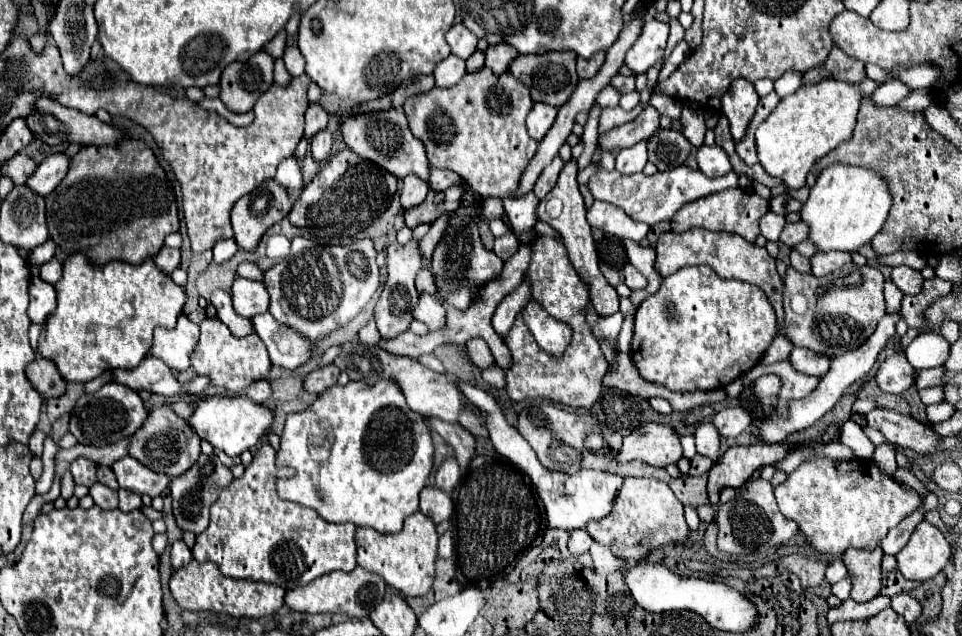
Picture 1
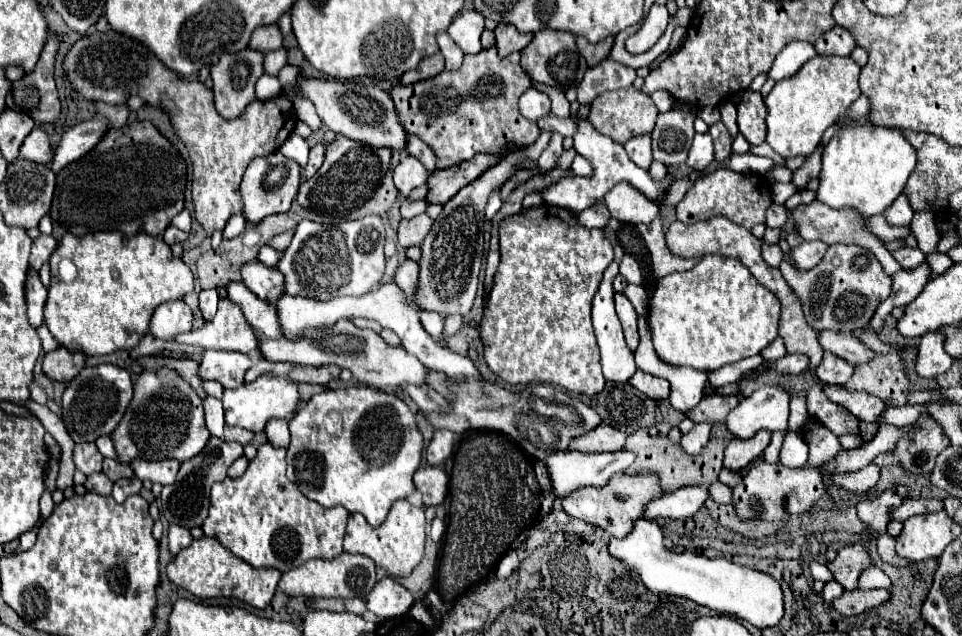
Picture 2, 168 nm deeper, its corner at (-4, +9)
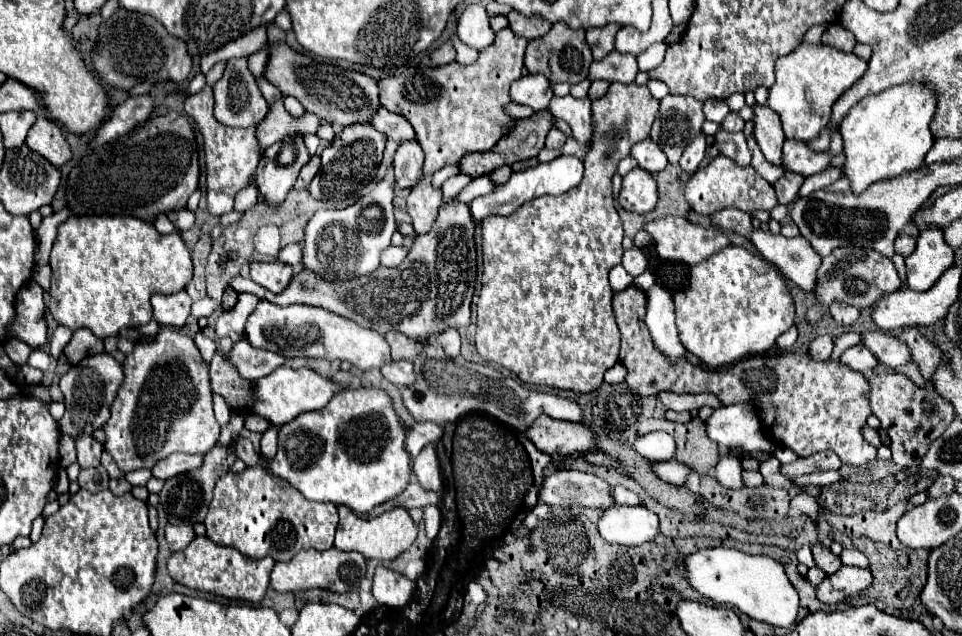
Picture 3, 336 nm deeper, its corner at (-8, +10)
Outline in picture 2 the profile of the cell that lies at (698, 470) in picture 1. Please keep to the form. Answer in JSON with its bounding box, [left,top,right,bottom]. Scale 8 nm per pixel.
[681,422,711,456]

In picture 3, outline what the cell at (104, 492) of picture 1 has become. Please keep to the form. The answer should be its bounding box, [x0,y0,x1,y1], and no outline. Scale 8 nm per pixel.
[77,465,109,493]

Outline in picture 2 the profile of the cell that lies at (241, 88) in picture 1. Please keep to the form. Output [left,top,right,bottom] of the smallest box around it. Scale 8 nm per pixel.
[211,48,263,118]

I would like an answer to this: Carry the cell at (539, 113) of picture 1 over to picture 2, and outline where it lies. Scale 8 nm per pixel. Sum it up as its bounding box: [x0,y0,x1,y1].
[519,88,551,122]

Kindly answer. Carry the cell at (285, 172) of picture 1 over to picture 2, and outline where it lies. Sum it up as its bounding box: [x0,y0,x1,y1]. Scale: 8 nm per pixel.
[279,134,309,170]

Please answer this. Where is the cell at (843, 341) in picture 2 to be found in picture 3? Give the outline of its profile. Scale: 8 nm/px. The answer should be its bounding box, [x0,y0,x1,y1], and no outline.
[863,331,911,369]

